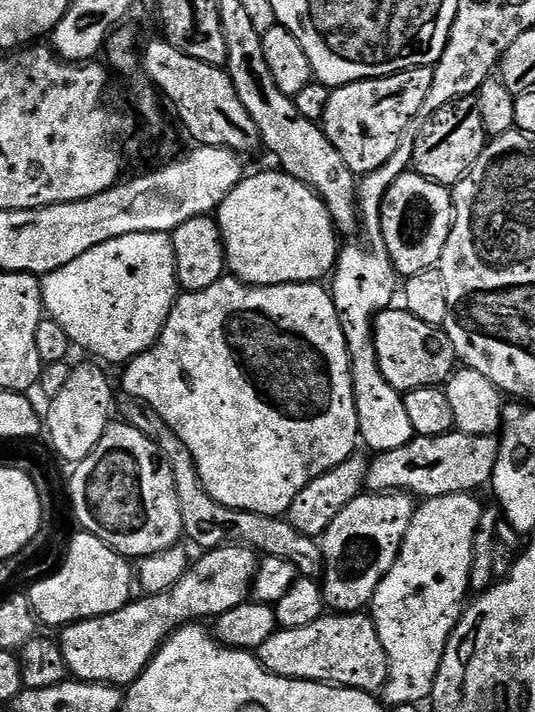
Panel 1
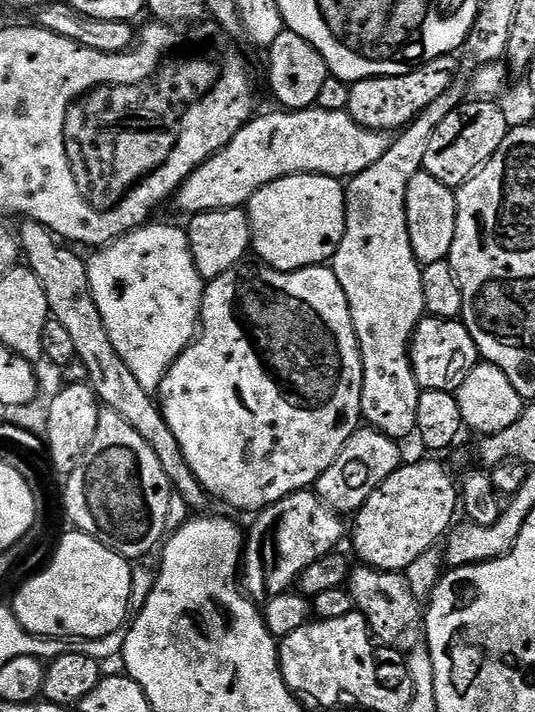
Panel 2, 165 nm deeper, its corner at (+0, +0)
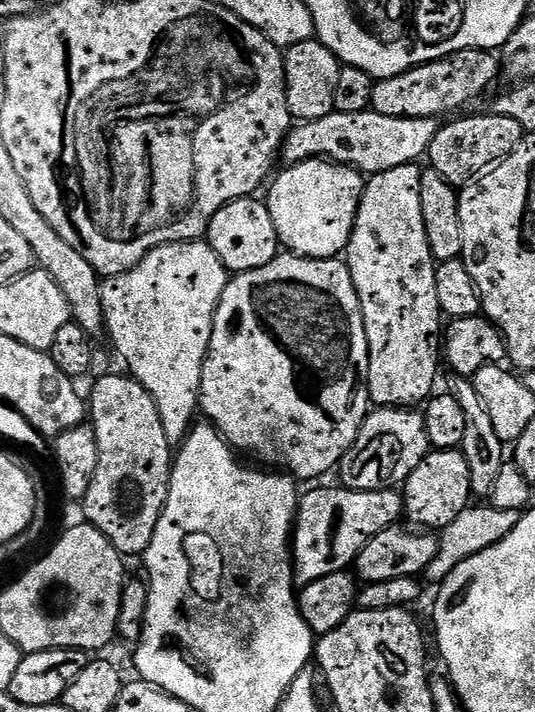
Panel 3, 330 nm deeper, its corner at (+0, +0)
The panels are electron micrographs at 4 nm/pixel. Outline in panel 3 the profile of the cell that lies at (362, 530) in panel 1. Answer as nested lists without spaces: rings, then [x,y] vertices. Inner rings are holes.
[[[455,448],[429,451],[427,458],[404,481],[402,495],[407,519],[412,519],[413,525],[424,530],[443,530],[470,507],[473,499],[470,466],[466,466],[463,452]]]

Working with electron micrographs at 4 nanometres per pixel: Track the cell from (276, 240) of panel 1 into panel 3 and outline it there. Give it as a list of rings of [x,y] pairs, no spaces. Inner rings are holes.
[[[327,158],[304,160],[301,164],[291,165],[283,170],[285,172],[280,177],[277,175],[271,181],[272,189],[270,184],[267,189],[268,196],[266,195],[270,218],[274,218],[274,230],[281,245],[289,253],[311,260],[330,260],[339,257],[347,249],[350,234],[354,230],[358,206],[364,193],[365,177],[355,168],[349,168],[347,164],[337,164]]]

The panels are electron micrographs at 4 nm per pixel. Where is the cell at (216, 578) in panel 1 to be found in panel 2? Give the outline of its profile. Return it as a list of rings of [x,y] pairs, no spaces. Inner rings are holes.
[[[305,490],[295,492],[286,498],[282,498],[277,504],[271,504],[269,508],[259,509],[255,513],[256,521],[252,529],[247,529],[244,555],[242,557],[242,587],[249,597],[261,598],[280,596],[289,591],[299,581],[300,575],[306,570],[306,566],[321,560],[324,556],[331,556],[337,551],[340,539],[345,539],[346,528],[341,517],[326,502],[322,502],[315,491]]]

